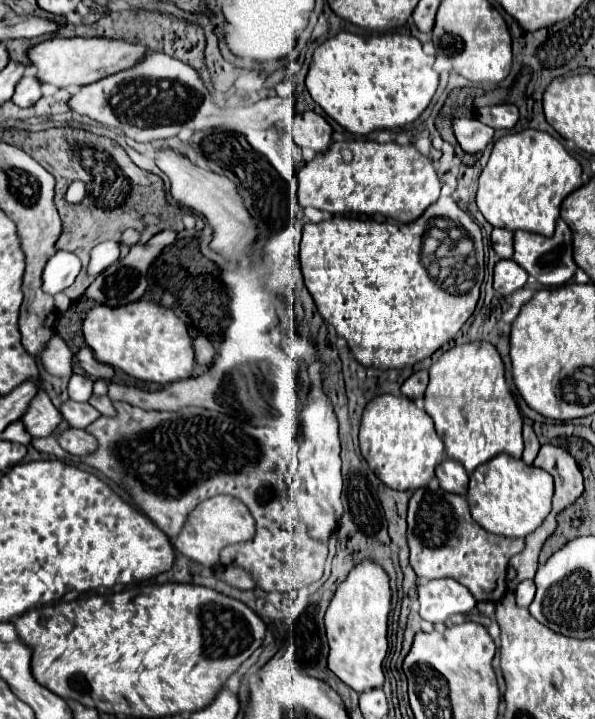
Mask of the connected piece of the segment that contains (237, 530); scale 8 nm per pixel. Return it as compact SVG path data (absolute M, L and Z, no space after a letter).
M215 496L215 498L205 500L203 504L199 504L189 514L187 524L183 526L181 534L175 540L175 548L177 548L177 552L181 552L183 556L187 556L187 558L191 558L195 562L217 564L219 552L225 546L251 540L253 534L255 534L255 520L253 520L251 512L247 510L247 506L243 506L233 496Z

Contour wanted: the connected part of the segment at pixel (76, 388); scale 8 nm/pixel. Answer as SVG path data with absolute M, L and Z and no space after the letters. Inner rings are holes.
M71 376L69 380L69 396L75 402L87 402L93 394L93 380L89 376Z

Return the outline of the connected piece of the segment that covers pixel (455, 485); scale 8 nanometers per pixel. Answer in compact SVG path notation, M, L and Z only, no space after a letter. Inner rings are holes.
M445 460L439 468L437 468L437 480L441 484L443 490L453 492L453 494L467 494L467 484L469 484L469 474L463 468L463 464L459 464L457 460Z

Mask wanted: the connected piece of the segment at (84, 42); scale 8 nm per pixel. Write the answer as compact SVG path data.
M51 38L41 44L35 44L27 50L31 66L37 70L35 78L41 84L53 84L57 88L67 86L85 86L119 70L133 66L147 52L141 44L131 44L125 40L109 38Z

